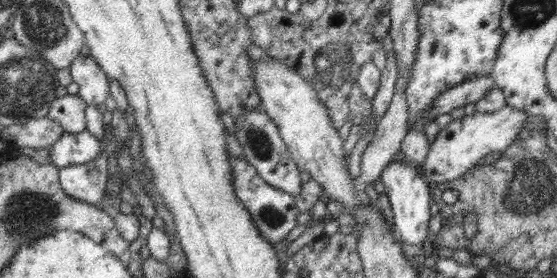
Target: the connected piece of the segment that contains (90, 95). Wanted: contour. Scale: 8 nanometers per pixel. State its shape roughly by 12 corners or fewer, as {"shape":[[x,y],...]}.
{"shape":[[90,55],[69,67],[87,105],[109,98],[108,76]]}

